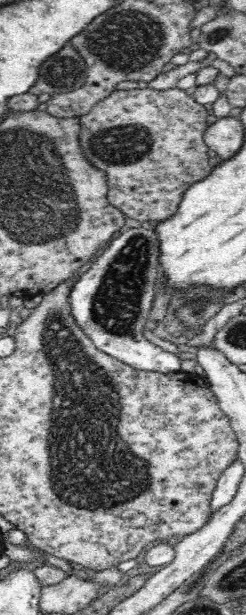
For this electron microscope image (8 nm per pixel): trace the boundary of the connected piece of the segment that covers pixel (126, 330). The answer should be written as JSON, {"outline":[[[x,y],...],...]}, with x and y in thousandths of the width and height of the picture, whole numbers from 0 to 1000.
{"outline":[[[573,367],[484,379],[289,468],[280,498],[305,527],[370,550],[398,571],[557,603],[699,608],[736,605],[740,585],[581,548],[654,444],[646,418],[638,377]]]}

